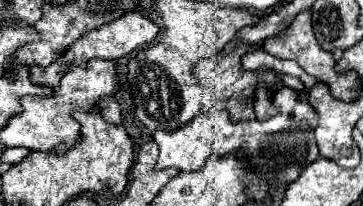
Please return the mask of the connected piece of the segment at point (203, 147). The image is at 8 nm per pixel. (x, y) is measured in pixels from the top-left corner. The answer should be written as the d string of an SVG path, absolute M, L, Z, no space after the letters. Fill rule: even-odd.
M279 88L277 96L273 96L275 106L279 108L279 114L273 116L267 122L249 120L249 122L229 122L225 112L217 114L199 114L189 124L173 130L173 132L153 132L155 142L159 144L161 152L161 166L173 166L173 168L201 168L201 164L209 156L223 156L233 152L245 152L253 166L267 172L279 172L279 182L285 186L287 182L295 180L305 168L307 162L313 162L319 156L313 130L317 126L317 114L313 112L313 106L307 102L307 92L295 92L291 88Z

